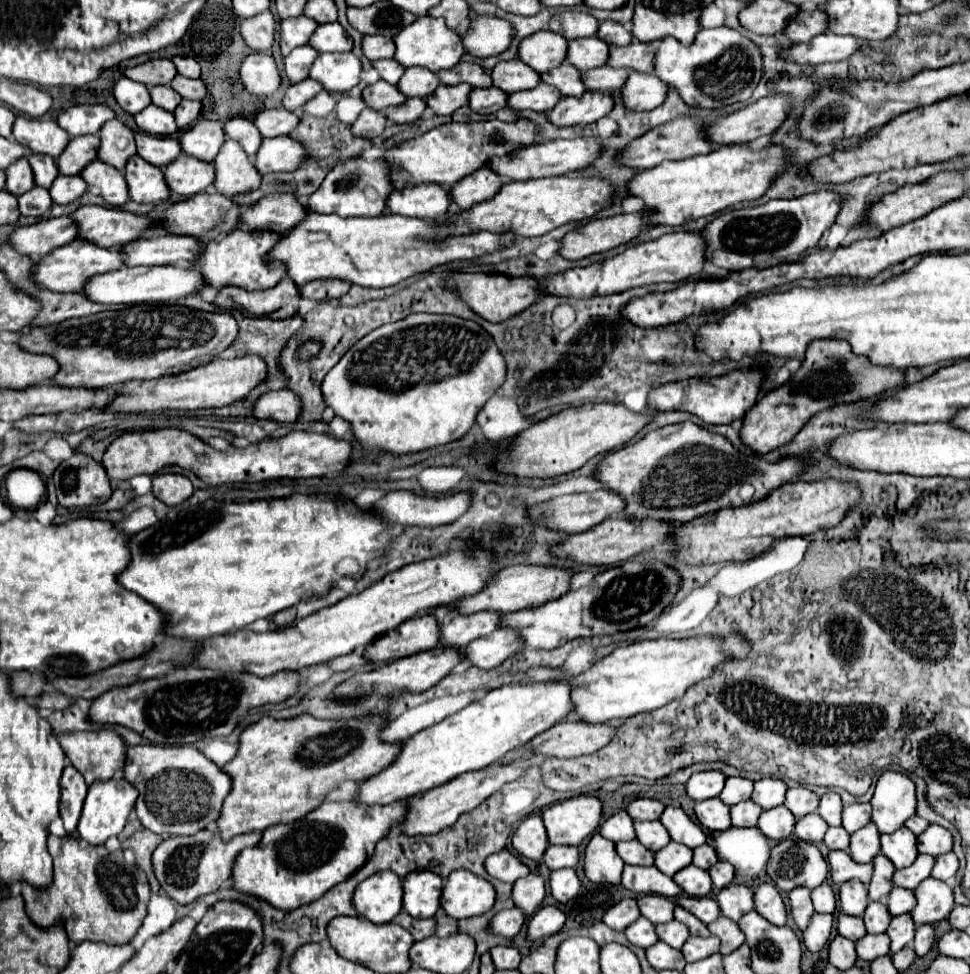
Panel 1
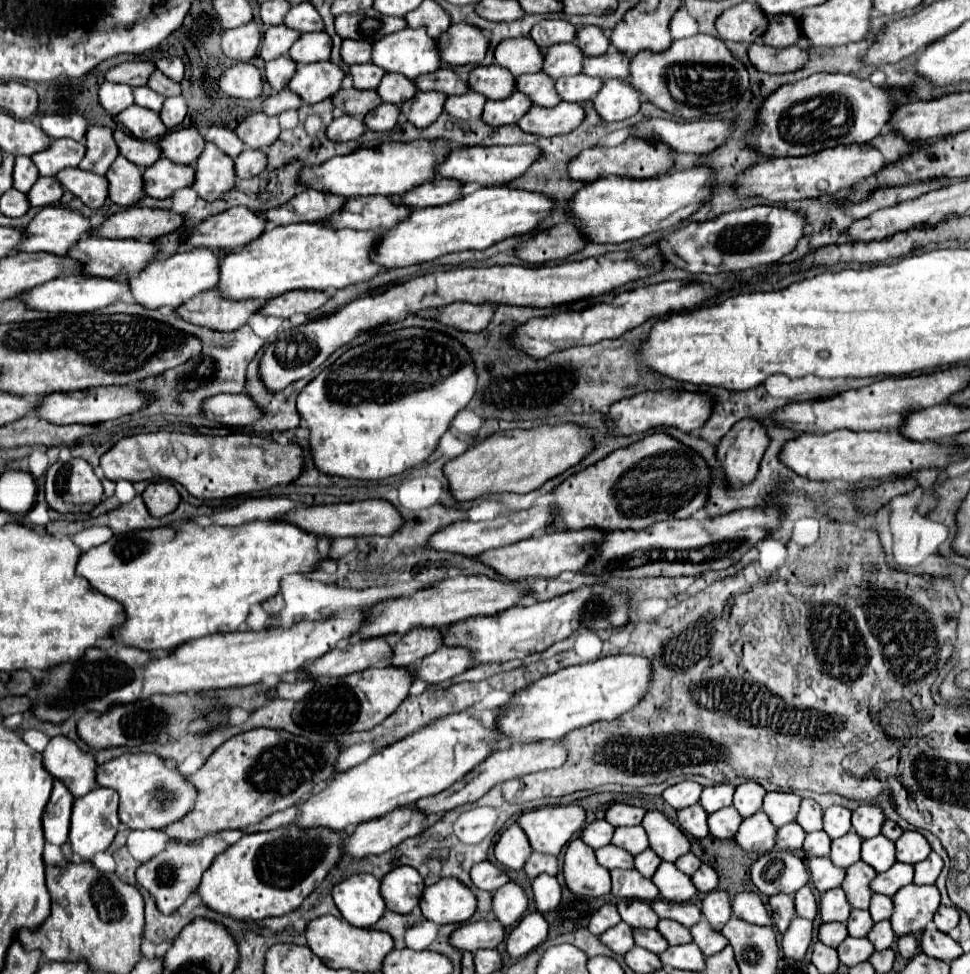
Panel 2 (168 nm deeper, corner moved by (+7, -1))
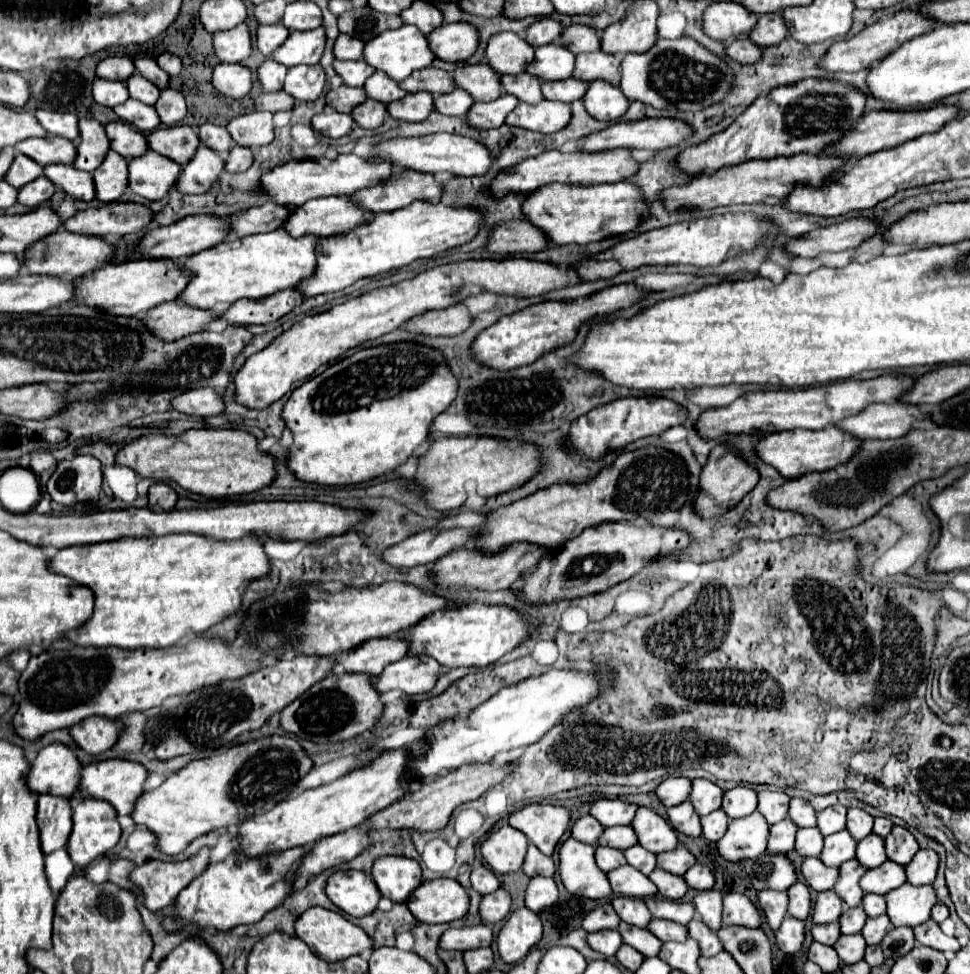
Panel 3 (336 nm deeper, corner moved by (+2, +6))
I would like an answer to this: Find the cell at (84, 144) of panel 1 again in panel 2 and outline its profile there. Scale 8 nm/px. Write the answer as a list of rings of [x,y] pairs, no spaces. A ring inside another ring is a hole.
[[[57,139],[49,145],[49,149],[35,153],[31,159],[35,161],[39,175],[57,175],[65,167],[77,167],[85,155],[85,145],[73,139]]]

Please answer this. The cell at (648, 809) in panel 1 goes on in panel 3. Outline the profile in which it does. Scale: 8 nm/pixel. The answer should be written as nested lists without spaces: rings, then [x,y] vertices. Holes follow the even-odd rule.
[[[596,800],[592,806],[590,806],[590,812],[604,828],[610,828],[610,826],[622,826],[622,824],[630,824],[634,814],[636,814],[638,806],[634,804],[628,804],[628,802],[622,802],[622,800]]]

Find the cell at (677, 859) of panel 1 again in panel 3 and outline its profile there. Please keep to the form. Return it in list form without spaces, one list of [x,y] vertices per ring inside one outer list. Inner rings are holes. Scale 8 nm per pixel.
[[[632,846],[632,848],[626,848],[624,850],[624,856],[626,856],[626,862],[630,864],[630,866],[634,866],[636,870],[640,870],[640,872],[644,872],[646,876],[654,870],[654,866],[656,866],[656,858],[654,858],[654,854],[652,852],[648,852],[646,848],[642,848],[642,846]]]

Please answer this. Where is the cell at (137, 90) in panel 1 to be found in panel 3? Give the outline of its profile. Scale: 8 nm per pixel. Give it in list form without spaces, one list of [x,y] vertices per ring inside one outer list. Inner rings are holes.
[[[104,78],[94,80],[92,96],[98,104],[108,106],[108,108],[114,108],[114,106],[118,106],[130,98],[124,82],[112,82],[112,80],[104,80]]]

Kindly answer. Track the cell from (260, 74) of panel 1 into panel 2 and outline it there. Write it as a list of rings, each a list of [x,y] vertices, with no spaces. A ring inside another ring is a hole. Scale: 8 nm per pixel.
[[[233,63],[219,79],[219,87],[233,97],[255,99],[263,93],[263,77],[251,63]]]

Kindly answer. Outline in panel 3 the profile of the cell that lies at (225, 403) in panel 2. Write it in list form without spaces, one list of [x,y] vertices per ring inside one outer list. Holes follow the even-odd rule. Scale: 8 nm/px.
[[[198,388],[198,390],[184,392],[182,396],[176,396],[172,408],[190,416],[206,418],[206,416],[220,414],[224,410],[224,404],[222,398],[212,388]]]

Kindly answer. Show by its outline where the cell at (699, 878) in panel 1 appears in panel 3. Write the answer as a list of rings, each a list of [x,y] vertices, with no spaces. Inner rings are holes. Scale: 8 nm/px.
[[[656,868],[648,878],[656,884],[658,892],[660,892],[664,898],[668,898],[668,900],[678,900],[678,898],[682,898],[682,896],[686,894],[686,890],[688,890],[688,886],[686,886],[686,882],[684,882],[682,876],[674,876],[674,874],[664,872],[664,870],[660,870],[660,868]]]

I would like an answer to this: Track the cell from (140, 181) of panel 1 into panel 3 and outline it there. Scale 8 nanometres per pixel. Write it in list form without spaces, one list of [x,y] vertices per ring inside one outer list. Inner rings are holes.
[[[110,150],[104,162],[94,172],[94,184],[96,200],[106,204],[112,202],[114,198],[118,200],[128,188],[128,160]]]

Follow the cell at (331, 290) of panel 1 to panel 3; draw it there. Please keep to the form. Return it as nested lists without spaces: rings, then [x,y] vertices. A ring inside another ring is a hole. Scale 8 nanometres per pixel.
[[[288,288],[288,290],[276,292],[274,296],[266,296],[262,300],[238,300],[238,304],[232,304],[220,314],[220,320],[228,320],[230,324],[236,324],[236,326],[268,324],[292,312],[292,308],[302,302],[304,298],[296,290]]]

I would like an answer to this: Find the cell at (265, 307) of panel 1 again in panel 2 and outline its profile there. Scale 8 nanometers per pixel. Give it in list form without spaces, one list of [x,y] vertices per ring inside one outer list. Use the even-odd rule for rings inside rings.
[[[211,289],[205,293],[199,293],[191,301],[183,303],[177,313],[195,325],[211,327],[215,331],[235,331],[249,323],[249,319],[257,313],[257,307],[261,307],[261,299],[229,299],[221,295],[221,291]]]

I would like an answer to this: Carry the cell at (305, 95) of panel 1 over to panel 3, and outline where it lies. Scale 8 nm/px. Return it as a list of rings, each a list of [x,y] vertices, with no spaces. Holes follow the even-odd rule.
[[[278,90],[278,92],[262,92],[256,100],[254,100],[254,106],[256,110],[268,110],[268,112],[278,112],[278,110],[292,110],[296,104],[296,100],[286,94],[284,90]]]

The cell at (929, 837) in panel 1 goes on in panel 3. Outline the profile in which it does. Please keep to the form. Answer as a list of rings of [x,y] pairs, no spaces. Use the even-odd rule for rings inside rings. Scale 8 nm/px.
[[[894,826],[890,830],[890,836],[884,838],[884,844],[886,844],[888,860],[892,860],[896,864],[902,864],[902,866],[906,866],[914,858],[914,854],[920,850],[918,842],[910,834],[910,830],[900,828],[900,826]]]

